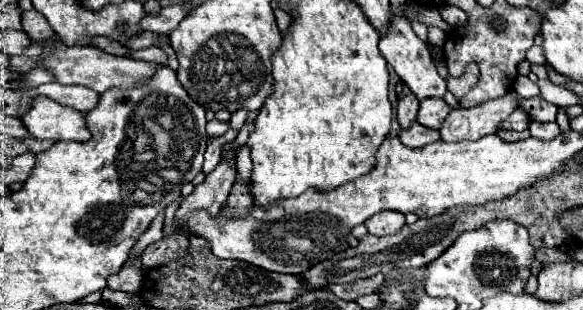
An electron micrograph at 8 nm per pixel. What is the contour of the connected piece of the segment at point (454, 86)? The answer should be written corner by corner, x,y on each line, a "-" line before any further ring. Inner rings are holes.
472,62
472,64
468,64
466,66
466,70
464,70
464,74
460,76
460,78
452,78
452,76
448,76
446,78
446,82
448,82
448,90
460,100
476,82
478,82
478,78
480,78
480,72
478,72
478,66

